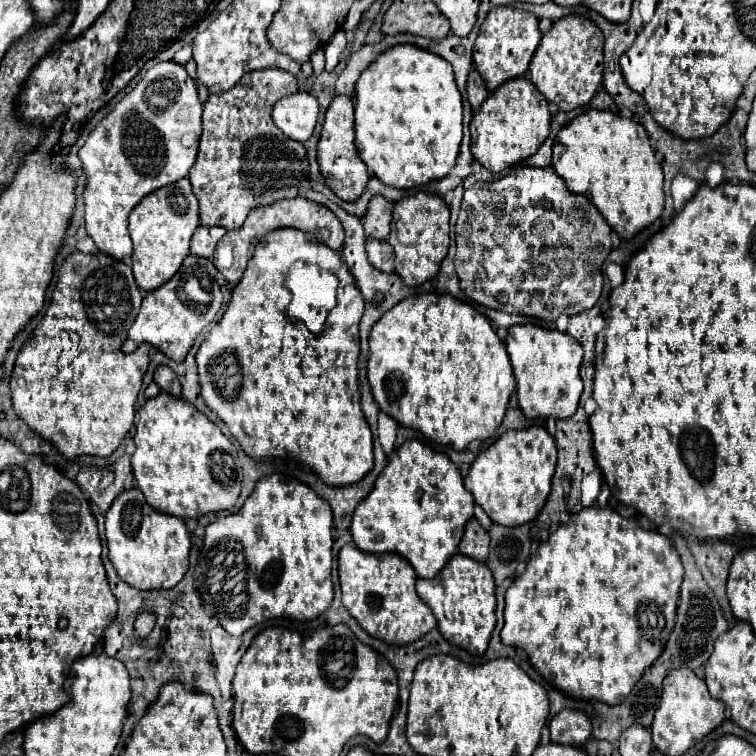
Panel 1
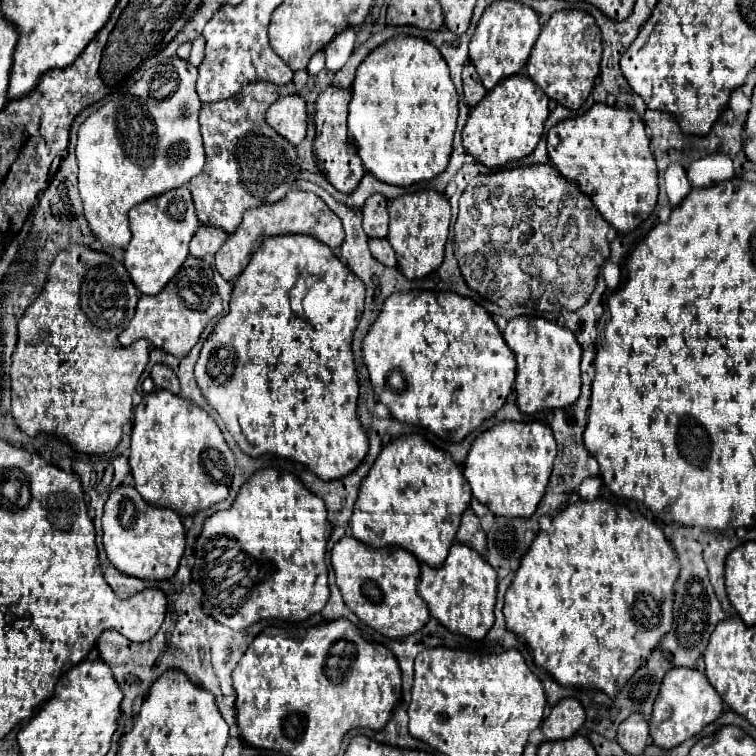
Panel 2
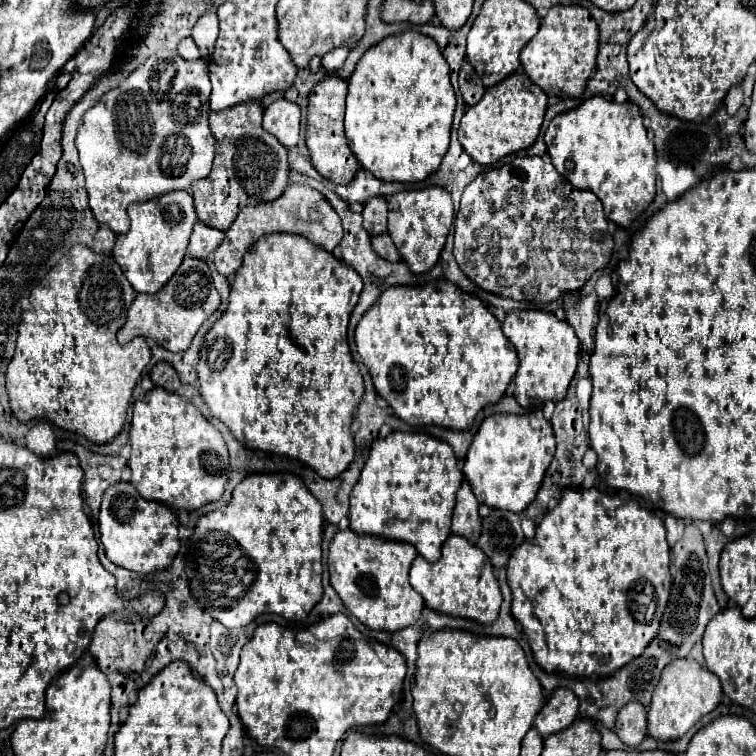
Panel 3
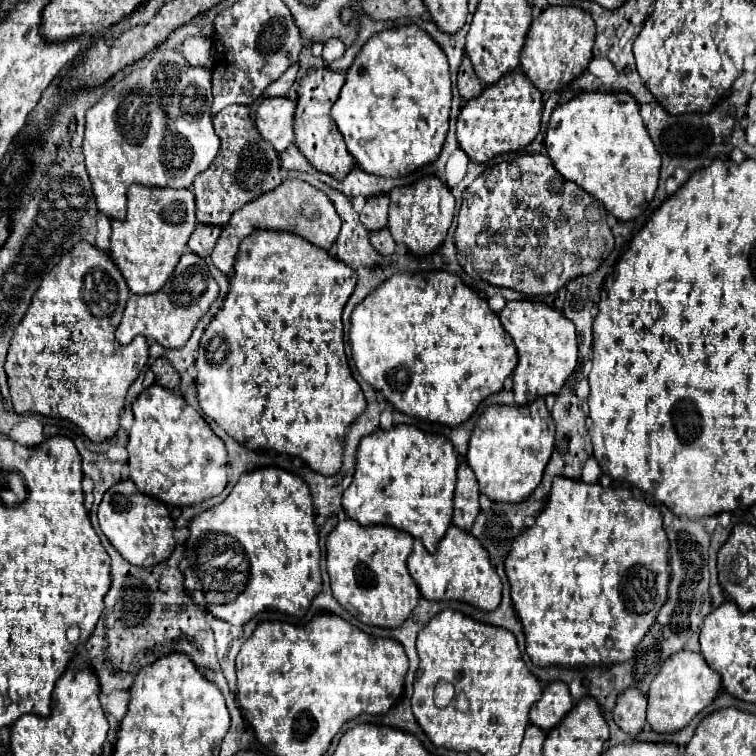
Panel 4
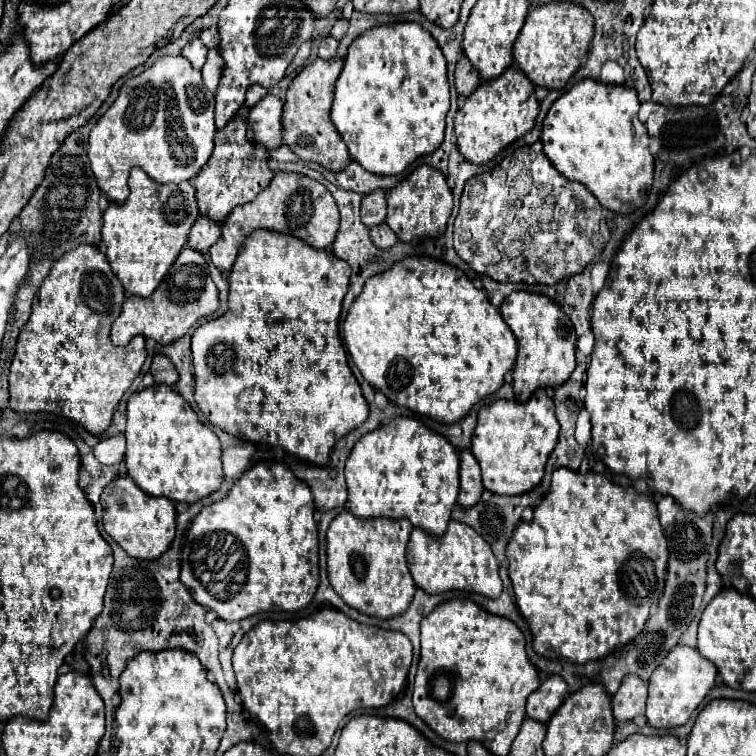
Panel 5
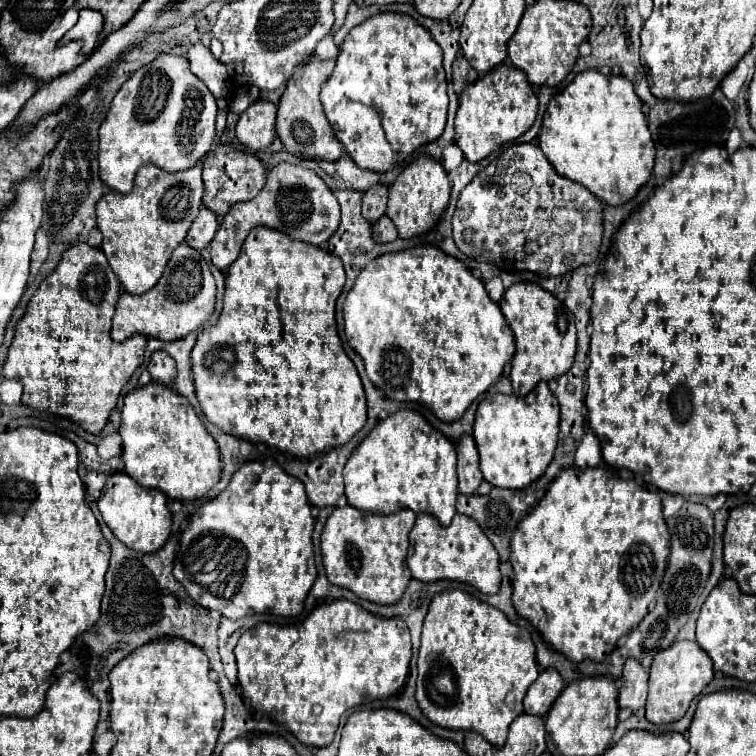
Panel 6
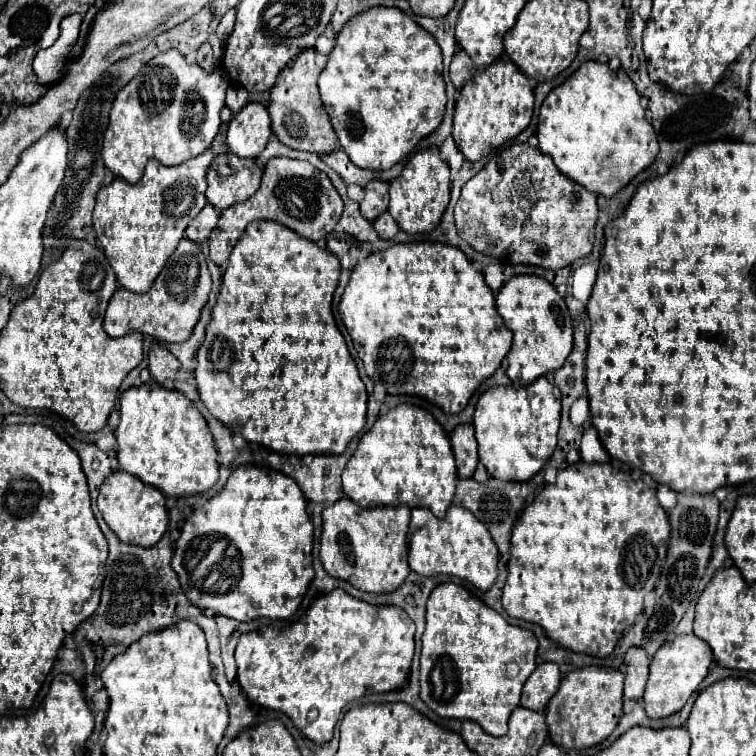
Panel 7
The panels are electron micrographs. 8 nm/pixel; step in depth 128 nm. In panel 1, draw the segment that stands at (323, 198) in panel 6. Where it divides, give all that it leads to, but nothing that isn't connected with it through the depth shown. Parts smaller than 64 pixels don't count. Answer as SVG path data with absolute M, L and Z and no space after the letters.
M296 196L296 198L278 200L278 202L270 204L270 206L254 208L254 210L248 214L246 222L242 224L242 228L226 232L226 236L220 240L220 244L218 244L216 252L214 252L214 266L216 266L216 268L220 270L220 274L228 280L230 286L236 286L238 280L242 278L242 274L244 274L244 270L246 270L246 264L248 264L248 260L252 258L254 248L256 248L256 244L260 242L260 238L266 236L266 234L272 232L272 230L286 228L286 226L298 228L298 230L304 230L304 232L312 234L318 242L326 244L326 246L332 248L332 250L340 250L340 248L342 248L342 242L344 242L344 228L342 228L342 224L340 224L340 220L336 220L336 216L334 216L328 208L324 208L324 206L316 204L316 202L310 202L310 200L302 198L302 196Z

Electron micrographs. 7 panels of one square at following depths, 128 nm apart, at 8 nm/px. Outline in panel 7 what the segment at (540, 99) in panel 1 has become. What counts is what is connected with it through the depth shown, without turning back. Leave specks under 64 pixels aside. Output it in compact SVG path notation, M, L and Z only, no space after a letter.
M498 58L484 72L470 78L456 100L454 110L454 142L466 160L478 162L504 142L516 138L528 124L534 112L534 92L520 68L512 60Z

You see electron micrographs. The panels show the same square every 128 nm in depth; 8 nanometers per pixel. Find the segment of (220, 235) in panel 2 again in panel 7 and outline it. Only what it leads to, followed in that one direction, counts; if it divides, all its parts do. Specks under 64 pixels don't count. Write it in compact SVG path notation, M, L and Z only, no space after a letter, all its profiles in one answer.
M206 204L204 210L188 224L186 228L186 238L190 238L192 242L206 242L210 232L216 228L216 222L218 222L218 210L212 206L212 204Z

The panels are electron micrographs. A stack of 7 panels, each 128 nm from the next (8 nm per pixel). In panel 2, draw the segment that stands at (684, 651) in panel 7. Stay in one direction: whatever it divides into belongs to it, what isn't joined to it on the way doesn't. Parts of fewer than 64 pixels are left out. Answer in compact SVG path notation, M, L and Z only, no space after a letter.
M672 668L666 672L650 718L652 742L660 748L674 748L680 742L698 734L706 724L714 722L724 712L720 694L708 684L708 678L696 668Z

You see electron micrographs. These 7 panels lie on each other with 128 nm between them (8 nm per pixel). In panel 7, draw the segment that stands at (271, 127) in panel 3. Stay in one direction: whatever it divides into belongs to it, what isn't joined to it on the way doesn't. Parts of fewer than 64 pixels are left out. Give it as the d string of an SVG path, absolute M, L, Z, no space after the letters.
M248 102L232 116L228 126L228 150L240 158L256 158L268 142L268 110L258 102Z

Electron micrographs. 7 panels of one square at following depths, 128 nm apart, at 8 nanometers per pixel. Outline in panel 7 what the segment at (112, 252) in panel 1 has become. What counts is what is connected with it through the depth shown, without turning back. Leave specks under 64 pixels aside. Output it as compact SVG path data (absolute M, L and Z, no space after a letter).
M168 50L154 58L154 62L146 64L132 80L126 84L120 94L116 94L114 106L110 110L110 124L104 134L104 150L102 158L108 170L112 170L114 176L126 178L126 182L140 180L144 166L150 158L160 160L164 166L178 166L184 160L196 158L202 152L206 152L218 130L220 130L220 110L224 106L224 96L228 90L228 76L224 76L222 70L206 72L198 64L188 64L186 58L176 52Z

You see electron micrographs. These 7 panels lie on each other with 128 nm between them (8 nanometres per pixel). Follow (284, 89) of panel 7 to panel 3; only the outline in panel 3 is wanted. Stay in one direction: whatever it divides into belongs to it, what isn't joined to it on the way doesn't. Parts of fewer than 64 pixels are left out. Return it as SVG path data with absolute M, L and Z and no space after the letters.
M326 76L320 80L310 96L308 96L308 112L306 112L306 146L310 150L312 166L328 180L336 184L348 184L356 170L358 160L352 156L352 150L348 148L346 136L344 136L344 100L346 100L346 82L340 80L340 76Z

